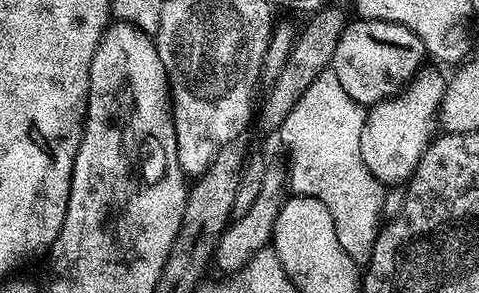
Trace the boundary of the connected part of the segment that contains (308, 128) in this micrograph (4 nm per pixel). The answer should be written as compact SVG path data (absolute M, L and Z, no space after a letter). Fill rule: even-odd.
M328 68L319 73L317 80L313 80L309 88L305 88L305 96L301 96L297 104L293 104L293 112L285 116L283 125L277 131L277 137L287 145L287 150L291 153L290 189L304 198L321 200L321 204L329 208L329 216L333 216L333 228L337 228L337 240L356 264L371 261L373 244L385 218L384 183L375 179L373 172L369 172L369 168L365 166L365 160L361 160L361 128L366 119L365 107L353 100L353 96L349 96L345 88L341 88L341 80L337 80L335 71Z

